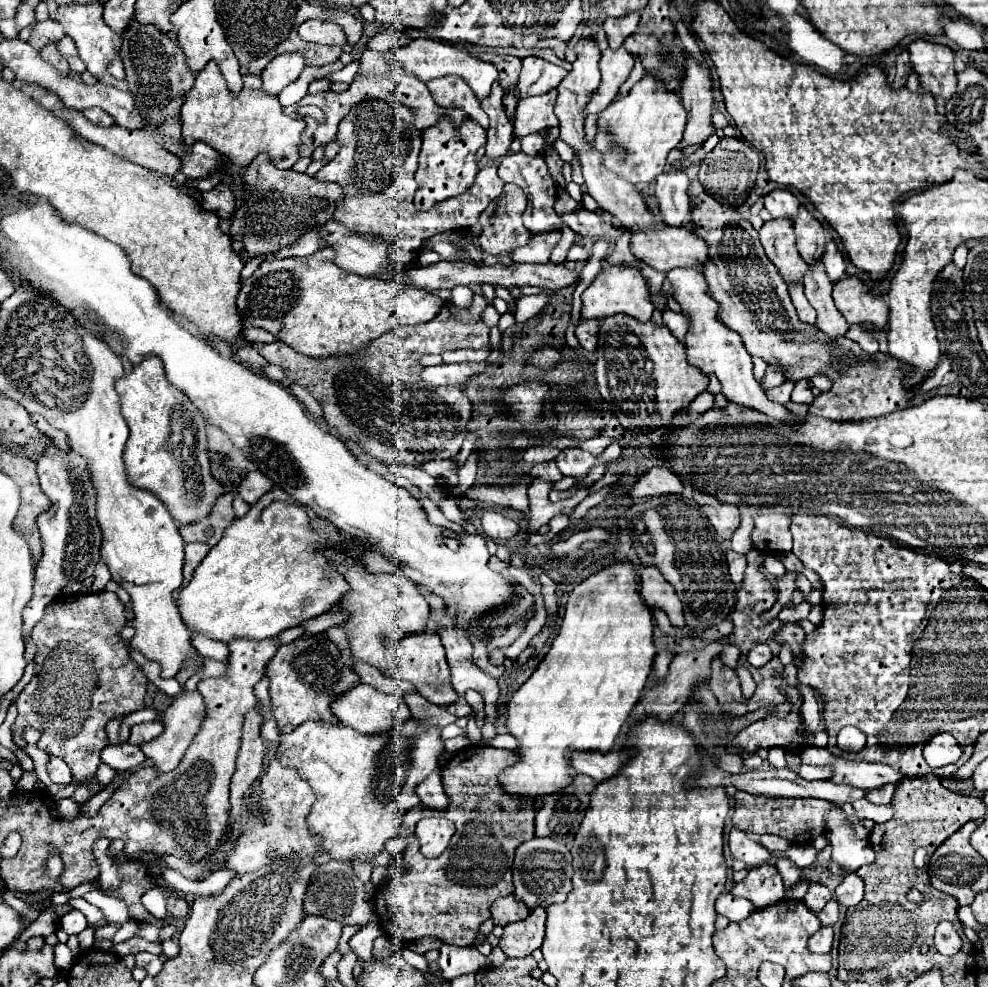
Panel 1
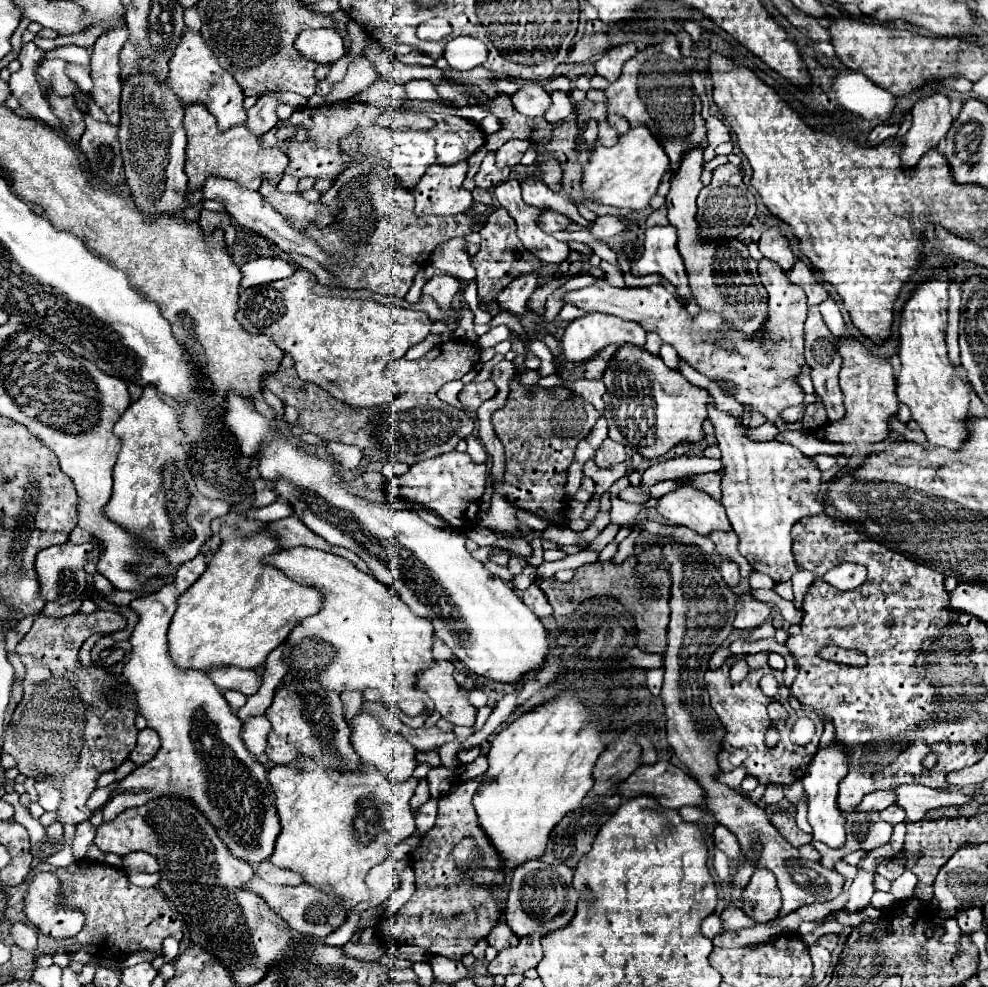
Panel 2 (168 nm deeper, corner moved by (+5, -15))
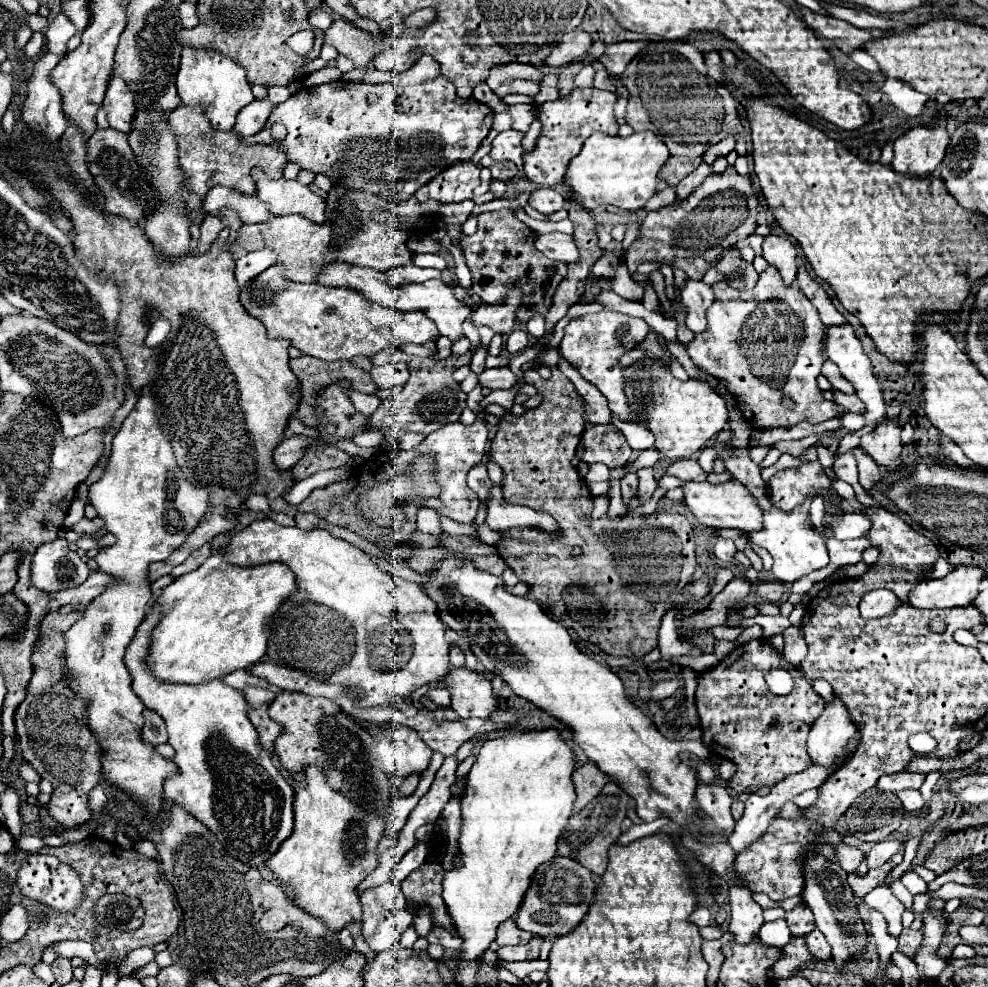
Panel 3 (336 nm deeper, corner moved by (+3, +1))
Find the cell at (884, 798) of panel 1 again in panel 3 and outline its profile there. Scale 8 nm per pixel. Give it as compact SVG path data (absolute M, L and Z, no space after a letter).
M903 790L897 794L897 798L901 800L901 804L907 812L917 812L925 806L925 800L921 798L921 794L917 790Z

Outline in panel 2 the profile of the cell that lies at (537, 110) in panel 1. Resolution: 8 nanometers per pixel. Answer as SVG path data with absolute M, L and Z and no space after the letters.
M509 140L509 142L505 142L497 150L497 162L495 162L497 168L505 168L505 166L513 168L515 164L519 164L525 150L529 148L529 144L531 144L529 140Z

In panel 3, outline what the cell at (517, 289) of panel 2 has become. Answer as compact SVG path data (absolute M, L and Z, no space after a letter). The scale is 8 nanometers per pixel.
M511 288L507 292L505 302L501 304L481 304L473 312L473 324L485 324L491 326L495 334L509 334L515 326L515 316L517 310L521 308L523 292L519 288Z

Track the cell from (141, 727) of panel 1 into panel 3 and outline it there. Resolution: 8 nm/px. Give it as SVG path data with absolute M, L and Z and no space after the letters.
M145 710L143 718L145 718L145 724L141 728L141 738L145 742L153 744L153 746L165 744L167 742L167 730L165 730L163 718L157 712L153 712L153 710Z

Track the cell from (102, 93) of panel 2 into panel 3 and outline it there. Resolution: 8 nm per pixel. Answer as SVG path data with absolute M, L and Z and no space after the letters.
M111 74L105 100L103 100L103 108L107 112L107 120L111 128L125 132L125 134L131 130L131 120L135 114L133 94L123 82L123 78L117 74Z

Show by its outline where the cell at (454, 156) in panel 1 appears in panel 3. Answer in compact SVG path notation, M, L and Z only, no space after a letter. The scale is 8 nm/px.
M469 160L455 162L449 168L441 170L425 186L421 186L415 192L415 198L419 202L425 202L429 198L439 202L461 202L473 198L473 188L477 184L479 184L479 168Z

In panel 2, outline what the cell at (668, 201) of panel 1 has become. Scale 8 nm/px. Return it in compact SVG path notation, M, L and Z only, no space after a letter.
M655 226L645 232L645 250L637 262L631 264L631 272L635 278L643 276L643 270L655 270L665 276L675 288L677 296L691 302L691 288L687 280L687 272L683 266L683 258L677 250L677 230L669 226Z

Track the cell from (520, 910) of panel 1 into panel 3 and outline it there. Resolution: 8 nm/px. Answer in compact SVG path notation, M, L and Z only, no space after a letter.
M509 918L509 920L505 920L503 924L499 924L495 942L497 942L499 946L507 946L507 944L525 944L531 936L533 936L531 932L519 930L517 924L515 924L515 920Z

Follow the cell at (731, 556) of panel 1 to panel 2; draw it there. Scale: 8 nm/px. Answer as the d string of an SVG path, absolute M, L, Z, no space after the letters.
M723 560L721 562L721 566L719 566L719 570L721 570L721 576L723 576L723 580L729 584L729 586L737 586L739 584L739 566L735 564L735 562L731 562L731 560Z

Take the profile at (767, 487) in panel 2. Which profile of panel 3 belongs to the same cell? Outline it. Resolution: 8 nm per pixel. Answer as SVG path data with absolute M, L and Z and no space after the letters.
M807 498L803 504L799 504L791 512L785 512L777 506L771 506L771 510L763 510L763 528L747 534L751 544L765 548L773 556L773 570L771 572L781 582L795 582L795 580L807 576L809 572L819 570L829 564L829 554L823 544L823 538L807 522L809 502L811 502L811 498Z

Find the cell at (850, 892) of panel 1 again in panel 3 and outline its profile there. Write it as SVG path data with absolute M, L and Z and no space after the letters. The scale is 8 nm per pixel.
M883 840L883 842L873 844L873 848L867 852L867 858L865 858L867 866L869 868L883 866L899 850L899 844L901 844L901 840Z

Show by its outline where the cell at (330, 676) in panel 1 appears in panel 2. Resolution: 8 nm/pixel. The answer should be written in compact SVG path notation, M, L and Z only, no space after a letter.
M313 680L287 682L275 692L273 704L267 708L265 716L273 726L265 754L275 764L295 764L297 756L305 754L325 768L337 772L359 772L361 758L349 742L351 730L343 718L343 702L337 692L327 692Z

